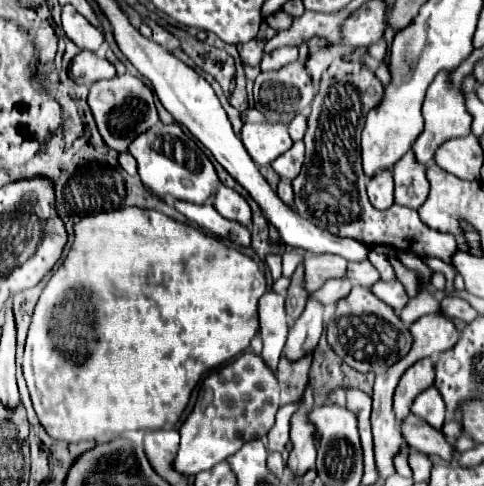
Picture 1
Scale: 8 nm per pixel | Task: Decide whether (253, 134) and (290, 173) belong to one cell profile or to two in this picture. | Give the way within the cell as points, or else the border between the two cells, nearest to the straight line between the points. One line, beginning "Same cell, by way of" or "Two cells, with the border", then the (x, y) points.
Two cells, with the border (271, 165), (280, 155), (283, 155), (286, 151), (288, 151), (288, 149), (292, 147), (293, 143)

